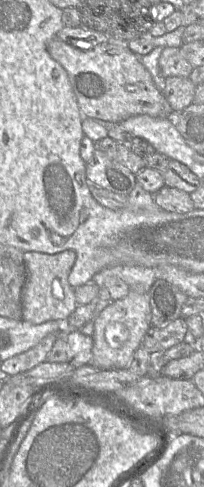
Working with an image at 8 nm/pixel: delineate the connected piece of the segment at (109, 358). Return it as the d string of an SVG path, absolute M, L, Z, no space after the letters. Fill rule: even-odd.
M130 290L126 297L112 301L94 319L93 355L90 364L99 369L129 369L135 351L151 327L149 294Z

